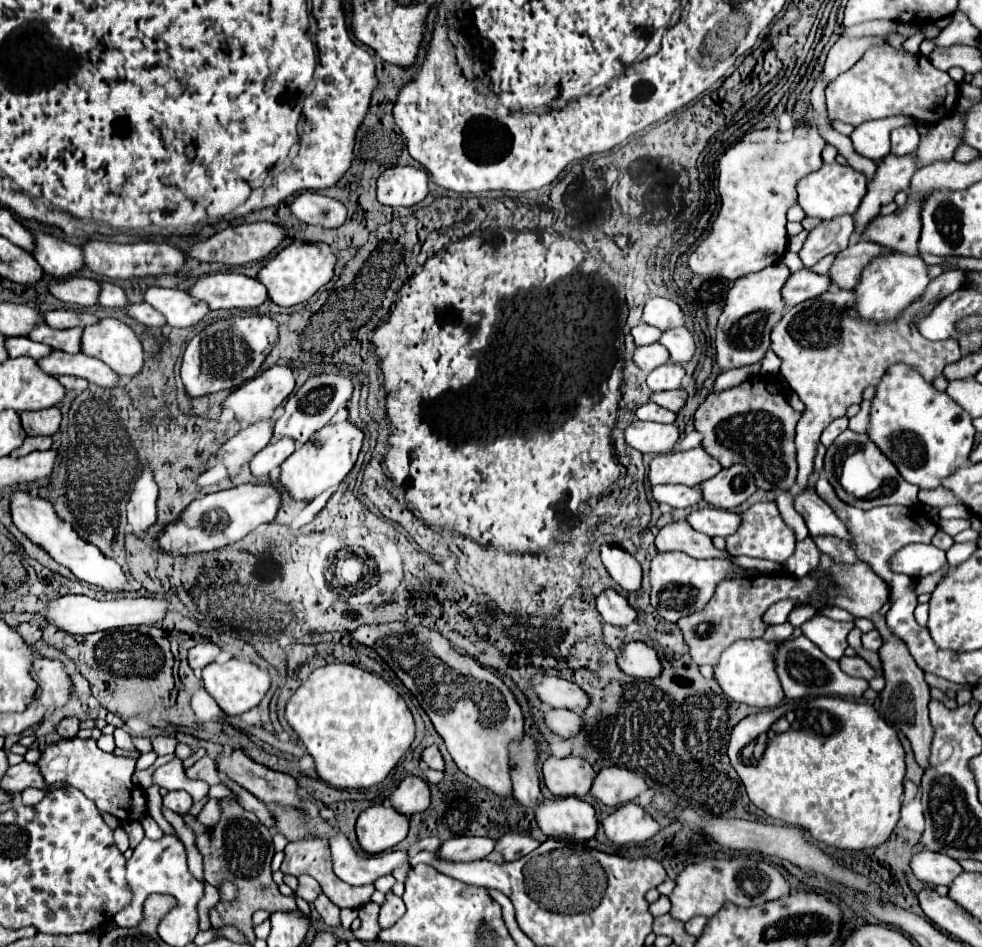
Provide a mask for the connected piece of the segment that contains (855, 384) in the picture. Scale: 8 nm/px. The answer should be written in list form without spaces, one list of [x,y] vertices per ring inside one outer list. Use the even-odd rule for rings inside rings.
[[[947,271],[939,275],[931,281],[921,299],[909,305],[897,321],[883,325],[861,321],[851,309],[853,293],[839,289],[829,289],[823,295],[803,301],[783,313],[783,319],[771,329],[771,349],[781,359],[781,375],[805,403],[805,411],[797,423],[795,435],[799,463],[795,493],[803,493],[803,489],[807,489],[807,479],[813,471],[815,445],[823,429],[833,419],[843,417],[849,405],[861,403],[863,389],[879,383],[883,371],[889,365],[907,363],[919,371],[925,381],[931,383],[937,375],[941,375],[947,363],[961,359],[961,351],[955,341],[929,341],[917,331],[917,323],[927,313],[931,313],[935,303],[963,287],[963,283],[963,271]]]

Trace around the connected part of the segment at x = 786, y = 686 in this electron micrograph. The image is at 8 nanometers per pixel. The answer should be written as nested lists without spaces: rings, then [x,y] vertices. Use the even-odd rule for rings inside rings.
[[[805,635],[789,639],[781,643],[775,653],[773,661],[777,667],[777,675],[787,699],[799,699],[805,695],[837,695],[837,697],[861,697],[863,691],[869,687],[865,679],[849,677],[841,671],[839,663],[829,659],[815,643],[811,643]]]

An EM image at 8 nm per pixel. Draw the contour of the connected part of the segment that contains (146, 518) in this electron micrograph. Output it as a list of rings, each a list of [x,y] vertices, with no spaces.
[[[147,467],[137,479],[127,503],[127,519],[131,525],[131,533],[139,539],[143,539],[149,527],[157,521],[157,485]]]

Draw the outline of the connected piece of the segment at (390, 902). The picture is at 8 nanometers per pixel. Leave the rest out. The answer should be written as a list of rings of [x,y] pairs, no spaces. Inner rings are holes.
[[[389,893],[387,901],[381,905],[381,913],[379,913],[379,925],[381,929],[393,927],[393,923],[397,923],[405,913],[405,903],[401,897]]]

